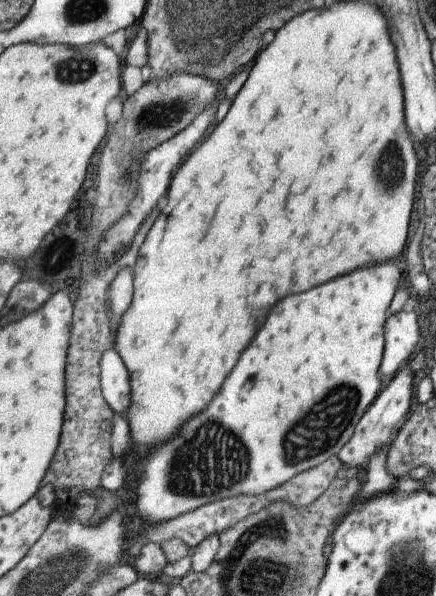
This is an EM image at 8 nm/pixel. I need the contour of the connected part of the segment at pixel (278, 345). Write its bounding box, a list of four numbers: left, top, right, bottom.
[135,262,402,524]

